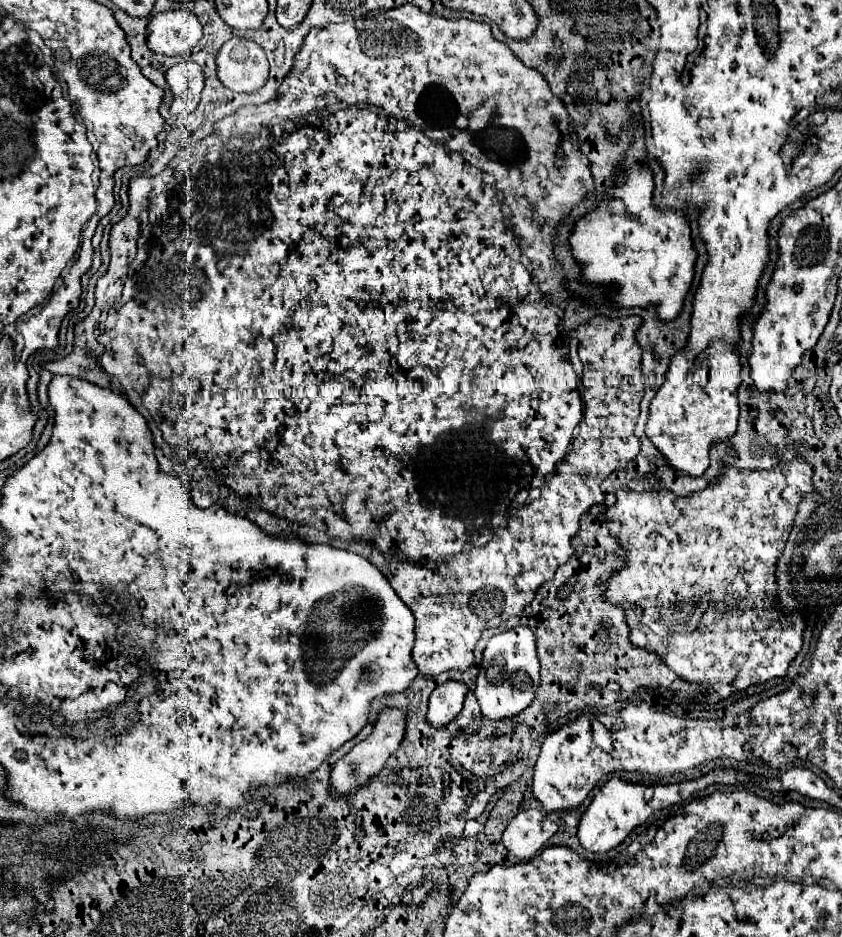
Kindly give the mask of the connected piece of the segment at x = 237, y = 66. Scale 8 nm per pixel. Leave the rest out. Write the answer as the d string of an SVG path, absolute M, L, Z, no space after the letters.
M233 38L219 50L217 76L225 88L239 94L253 94L265 86L269 78L269 62L259 44Z

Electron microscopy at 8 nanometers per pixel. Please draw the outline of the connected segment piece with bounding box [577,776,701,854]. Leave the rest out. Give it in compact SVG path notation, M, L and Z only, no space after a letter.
M609 778L605 786L593 796L593 802L587 806L585 814L579 822L579 842L589 852L605 854L619 846L627 834L643 824L656 811L667 808L681 801L688 800L691 794L701 790L701 780L681 782L681 784L669 784L669 786L651 786L645 784L631 784L623 782L619 778Z

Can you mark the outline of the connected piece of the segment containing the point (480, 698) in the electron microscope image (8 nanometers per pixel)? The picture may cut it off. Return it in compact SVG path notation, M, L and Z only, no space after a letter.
M517 626L513 630L495 634L487 642L475 686L475 696L483 716L491 720L511 718L521 714L533 702L539 688L539 660L535 648L535 636L527 626Z

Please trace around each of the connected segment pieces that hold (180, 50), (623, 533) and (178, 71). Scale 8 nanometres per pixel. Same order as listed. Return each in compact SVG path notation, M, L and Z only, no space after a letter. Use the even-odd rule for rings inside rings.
M193 10L159 12L149 20L147 46L165 56L187 54L201 40L201 24Z
M793 458L791 462L779 464L777 468L771 468L771 470L753 470L753 472L749 472L749 470L737 470L733 466L723 466L721 476L711 480L709 488L705 488L701 492L693 492L693 494L689 494L689 498L679 498L677 494L673 494L667 488L661 488L657 492L655 490L635 492L635 490L629 490L629 488L617 488L615 490L617 502L615 502L615 506L607 508L605 518L607 518L611 534L617 538L617 542L625 550L625 566L619 572L613 572L613 576L603 582L603 590L605 590L603 598L605 598L605 602L611 602L611 604L617 604L617 606L623 608L623 614L625 614L625 620L627 620L627 626L629 626L629 632L631 632L631 636L629 636L631 644L635 642L637 648L643 648L643 650L653 652L653 654L667 654L667 658L663 656L663 660L667 660L669 666L673 666L673 670L675 670L675 662L679 660L681 666L677 664L675 672L677 674L681 672L679 676L682 679L697 684L703 692L703 694L695 697L694 701L715 704L715 702L731 696L731 694L747 690L753 684L761 684L761 682L767 682L771 678L785 676L791 662L799 654L801 644L803 644L805 616L799 610L785 612L781 606L777 606L777 560L779 560L779 556L781 556L781 552L787 544L787 538L789 538L789 532L793 528L797 508L803 502L803 496L809 494L809 492L815 492L811 480L813 480L813 466L807 464L803 458ZM705 590L709 590L709 594L713 594L713 602L709 604L709 610L703 614L701 626L697 626L697 634L693 634L693 638L669 638L669 634L665 634L665 624L661 624L661 620L665 622L665 618L661 618L661 614L669 614L669 602L677 602L677 598L693 598L693 602L697 602L697 598L701 598L701 594L705 594Z
M181 62L167 70L167 84L173 92L173 100L169 106L171 116L181 114L183 110L195 110L203 90L203 70L197 62Z

